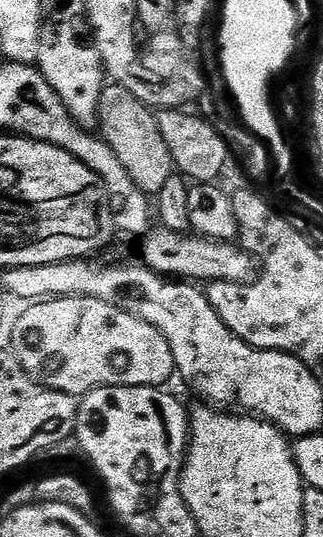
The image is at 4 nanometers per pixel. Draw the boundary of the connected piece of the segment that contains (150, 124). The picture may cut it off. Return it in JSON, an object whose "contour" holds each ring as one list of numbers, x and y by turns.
{"contour":[[111,83,104,88,99,104,98,128,101,136,113,155,121,159,121,167,129,171,129,179,133,179,133,183,137,183,137,187,148,195,159,194,173,174,169,147,165,147,165,139,161,139,155,118,156,114,148,106,142,105,137,95,125,91,125,87]]}

